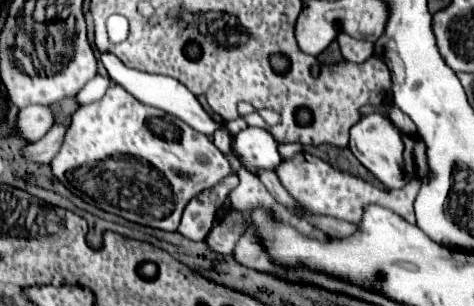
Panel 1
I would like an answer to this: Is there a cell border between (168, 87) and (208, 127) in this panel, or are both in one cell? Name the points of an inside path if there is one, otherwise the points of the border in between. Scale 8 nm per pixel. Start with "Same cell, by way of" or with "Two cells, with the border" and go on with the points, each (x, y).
Same cell, by way of (195, 121)

